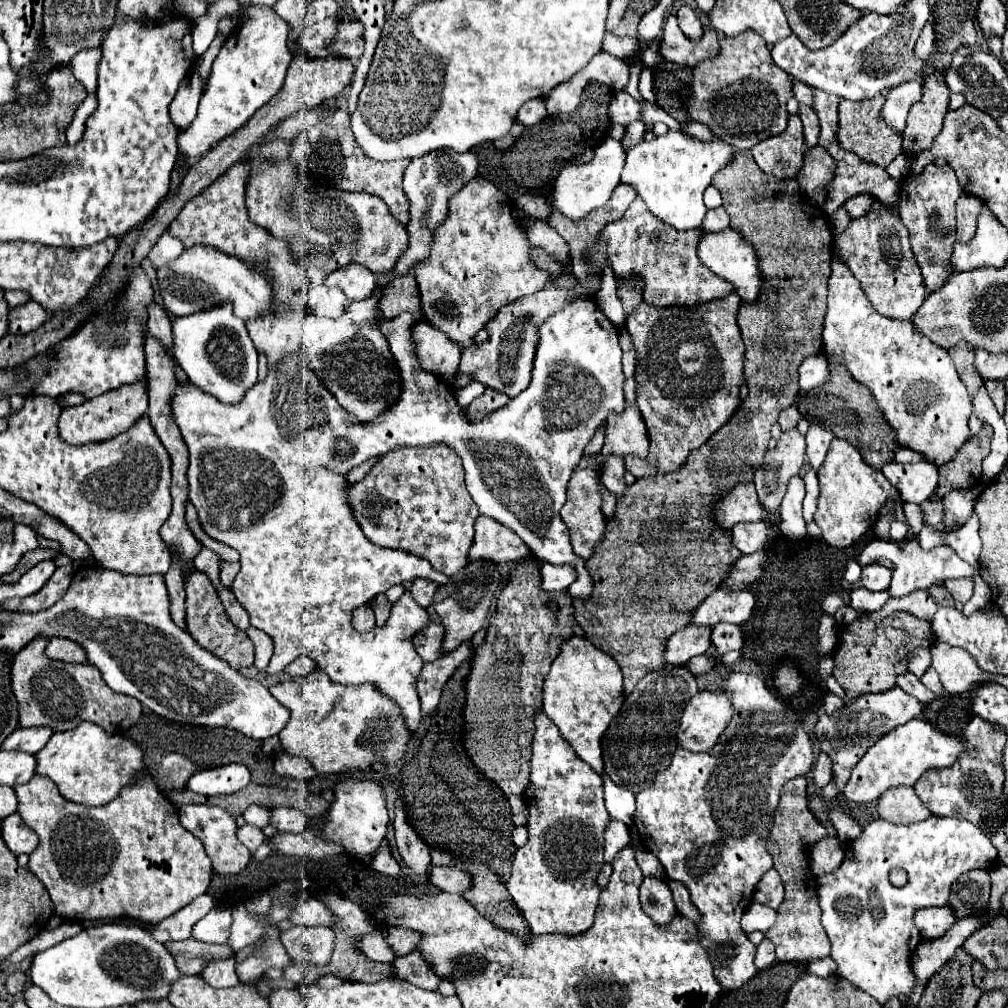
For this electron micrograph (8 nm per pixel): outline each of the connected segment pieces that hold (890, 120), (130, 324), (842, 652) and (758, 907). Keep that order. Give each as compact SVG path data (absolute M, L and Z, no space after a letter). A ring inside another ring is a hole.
M904 82L898 88L894 88L886 96L886 104L882 106L882 118L888 126L892 126L896 132L904 130L908 110L918 98L922 96L922 84L920 82Z
M142 266L132 270L126 290L128 294L120 296L120 308L102 308L96 316L96 324L88 320L76 334L56 344L58 358L50 362L50 374L42 378L36 388L38 394L58 398L68 392L78 392L86 398L94 398L110 388L146 378L142 332L146 328L148 304L154 302L154 286Z
M894 612L890 618L874 624L868 618L856 620L854 624L838 624L838 648L834 652L836 668L834 678L846 692L846 698L854 700L870 692L886 692L896 686L896 678L908 672L906 654L914 648L930 648L936 638L930 630L928 620L920 620L910 612ZM896 652L902 654L902 662L896 662Z
M752 902L742 916L742 930L746 930L746 932L754 932L754 930L766 932L774 922L776 922L776 910L768 908L764 904Z

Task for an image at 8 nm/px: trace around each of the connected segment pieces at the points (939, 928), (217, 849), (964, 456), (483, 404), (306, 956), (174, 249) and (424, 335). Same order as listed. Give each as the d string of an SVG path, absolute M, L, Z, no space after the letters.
M952 906L924 908L924 910L918 910L914 916L914 924L918 926L920 934L928 940L944 936L946 930L956 924L956 920L958 920L958 914L956 910L952 910Z
M186 804L178 808L180 814L180 824L190 830L196 838L200 838L200 842L206 848L208 858L212 860L212 868L216 874L226 874L226 872L240 872L246 868L248 860L250 860L250 850L246 846L242 846L236 838L236 822L234 818L222 810L220 806L204 806L204 804Z
M982 426L982 430L976 436L970 436L968 442L962 446L962 450L958 450L958 454L946 464L938 468L938 488L936 488L936 496L942 498L942 494L946 494L946 490L954 490L954 488L970 488L974 486L980 476L982 476L982 460L986 458L986 454L990 452L990 438L992 438L990 426Z
M486 388L486 392L484 392L482 396L478 396L478 398L468 406L468 408L470 408L470 414L468 414L468 416L470 416L472 420L478 420L478 418L482 418L482 416L494 412L496 408L502 408L508 400L510 400L510 396Z
M294 926L280 932L280 940L300 964L326 964L334 950L334 932L328 926Z
M167 229L151 249L148 258L151 260L154 269L157 270L159 267L172 262L174 258L178 258L180 256L178 252L184 252L184 250L186 250L184 244L170 235Z
M426 320L418 322L412 332L416 340L416 354L422 368L438 374L440 378L454 378L462 354L460 346L450 342L446 334L430 326Z

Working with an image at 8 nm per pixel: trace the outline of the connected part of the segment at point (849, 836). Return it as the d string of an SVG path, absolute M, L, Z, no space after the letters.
M832 808L828 812L828 816L830 816L834 828L838 830L838 838L842 842L850 842L850 840L858 838L858 834L862 834L862 828L852 818L848 818L844 812L840 812L838 808Z

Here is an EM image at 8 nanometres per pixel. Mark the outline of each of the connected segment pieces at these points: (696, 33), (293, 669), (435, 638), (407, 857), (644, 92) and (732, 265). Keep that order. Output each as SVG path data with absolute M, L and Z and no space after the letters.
M682 6L678 10L678 24L680 24L680 30L688 36L688 40L700 40L704 34L704 26L698 14L690 6Z
M300 656L298 660L290 662L290 664L284 668L284 672L290 674L290 676L308 676L314 668L316 668L316 662L314 662L312 658Z
M430 622L430 624L414 638L416 652L418 652L426 662L434 662L434 660L442 658L442 656L444 656L444 650L442 650L444 634L446 634L446 630L444 630L442 624Z
M402 796L396 800L396 818L394 818L394 830L396 830L396 848L406 862L406 866L424 878L428 878L428 868L432 866L430 860L430 848L416 836L416 832L406 822L406 810L404 810Z
M645 68L640 75L638 88L643 98L652 103L656 101L653 84L654 75L649 68Z
M728 228L722 232L706 232L698 244L698 256L708 270L712 270L720 278L732 282L742 300L746 300L746 302L758 300L758 294L762 292L762 284L764 284L764 278L760 272L760 258L758 258L758 252L754 250L754 246L750 246L750 242L746 242L742 238L742 234L734 232L734 228Z

